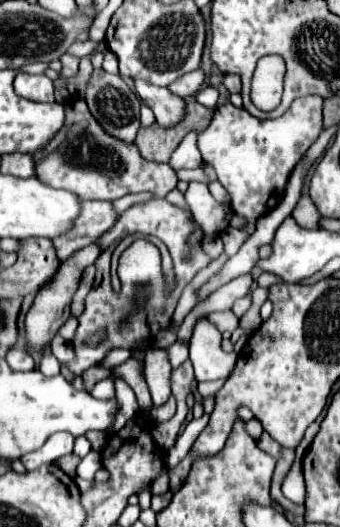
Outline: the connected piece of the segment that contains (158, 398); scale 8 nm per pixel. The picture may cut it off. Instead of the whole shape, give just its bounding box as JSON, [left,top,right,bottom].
[145,347,171,407]

